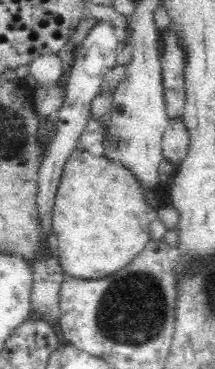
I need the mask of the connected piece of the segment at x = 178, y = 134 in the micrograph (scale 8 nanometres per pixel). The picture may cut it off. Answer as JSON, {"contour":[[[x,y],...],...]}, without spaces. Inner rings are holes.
{"contour":[[[182,116],[170,118],[164,131],[163,155],[178,166],[189,150],[189,132]]]}

